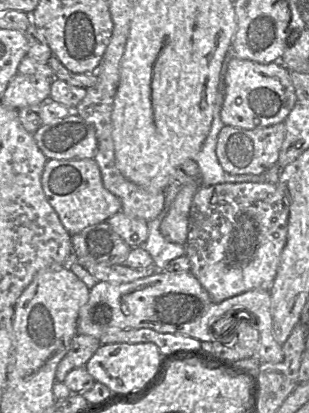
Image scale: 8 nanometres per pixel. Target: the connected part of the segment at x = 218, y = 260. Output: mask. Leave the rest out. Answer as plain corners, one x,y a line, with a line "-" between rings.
267,182
222,183
197,189
189,213
185,256
190,261
190,272
214,302
221,302
249,290
270,291
272,288
287,242
289,192
286,189
282,182
279,185

